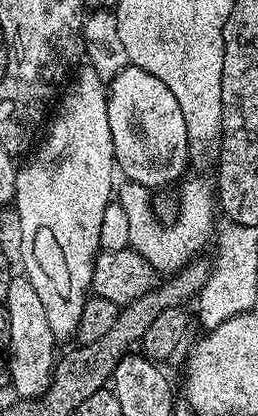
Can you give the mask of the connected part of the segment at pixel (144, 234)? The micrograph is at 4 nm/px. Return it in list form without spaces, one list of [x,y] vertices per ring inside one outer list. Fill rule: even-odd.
[[[186,178],[181,181],[182,193],[178,196],[178,213],[174,216],[171,224],[165,224],[160,217],[154,213],[154,200],[151,189],[132,184],[123,183],[117,189],[116,203],[124,206],[124,214],[128,217],[128,242],[135,252],[139,252],[159,273],[174,274],[179,268],[189,264],[191,260],[199,255],[198,252],[206,243],[211,243],[215,235],[214,212],[216,214],[216,194],[202,180],[190,180]]]

